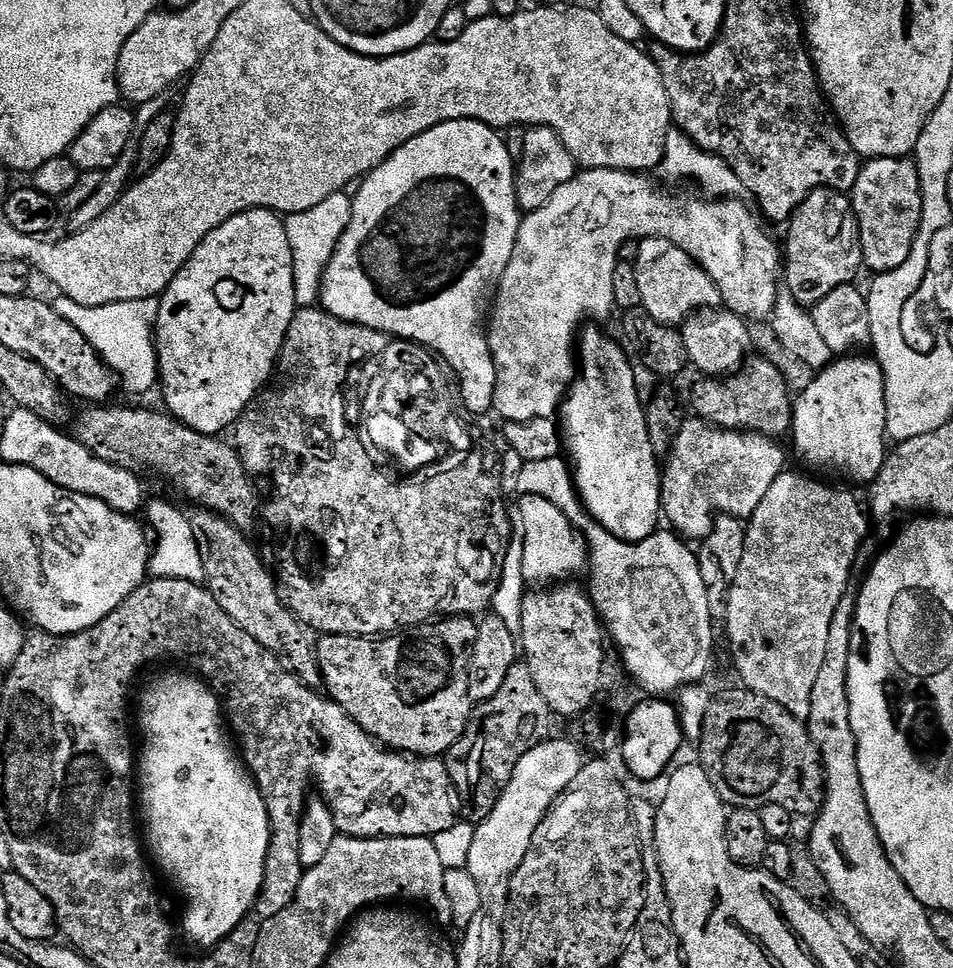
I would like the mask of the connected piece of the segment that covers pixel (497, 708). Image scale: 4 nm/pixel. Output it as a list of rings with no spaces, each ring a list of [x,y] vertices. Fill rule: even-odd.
[[[517,662],[510,666],[498,694],[494,698],[477,703],[472,709],[466,730],[458,742],[446,754],[446,763],[450,778],[460,795],[462,816],[465,821],[485,820],[498,806],[502,790],[514,774],[514,766],[536,744],[545,739],[550,709],[542,690],[534,683],[534,674],[530,674],[527,663]]]

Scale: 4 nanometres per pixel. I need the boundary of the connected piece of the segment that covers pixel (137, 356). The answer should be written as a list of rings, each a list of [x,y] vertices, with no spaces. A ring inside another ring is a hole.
[[[57,295],[54,307],[66,322],[70,322],[78,330],[82,330],[82,338],[94,346],[96,353],[106,361],[109,368],[116,373],[125,389],[144,391],[158,382],[158,369],[156,366],[156,319],[160,309],[159,299],[135,300],[134,302],[118,302],[91,308],[78,306],[68,296]]]

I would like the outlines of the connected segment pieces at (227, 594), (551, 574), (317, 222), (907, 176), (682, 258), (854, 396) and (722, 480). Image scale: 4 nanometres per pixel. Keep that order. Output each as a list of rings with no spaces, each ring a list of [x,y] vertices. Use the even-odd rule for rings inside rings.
[[[197,507],[195,511],[196,513],[191,513],[188,516],[188,521],[196,535],[198,550],[202,554],[206,587],[214,594],[214,598],[218,598],[218,606],[222,606],[222,610],[226,610],[226,614],[230,614],[230,618],[234,618],[234,622],[238,626],[242,626],[242,630],[246,630],[246,634],[250,634],[250,638],[254,638],[254,642],[258,642],[263,648],[273,652],[289,672],[295,672],[303,684],[319,685],[322,677],[320,663],[316,660],[318,633],[310,625],[301,622],[284,605],[280,597],[277,577],[273,573],[272,576],[268,573],[268,568],[260,561],[255,546],[244,537],[247,535],[241,529],[235,528],[231,520],[227,520],[224,516],[218,516],[215,512],[209,512],[207,508]]]
[[[520,496],[520,520],[518,516],[518,524],[524,527],[524,545],[520,548],[520,572],[528,580],[537,580],[537,585],[544,586],[549,582],[564,582],[569,578],[576,578],[580,571],[588,568],[588,545],[584,543],[583,536],[576,531],[575,526],[566,518],[566,514],[562,514],[562,510],[558,510],[558,506],[554,506],[554,502],[546,502],[546,498],[538,498],[537,496]]]
[[[335,192],[314,206],[312,210],[300,211],[285,217],[285,228],[290,241],[291,257],[294,258],[294,294],[297,309],[313,307],[320,296],[325,266],[333,256],[337,242],[341,240],[353,213],[351,195]]]
[[[899,156],[868,160],[860,169],[850,199],[860,231],[864,268],[872,274],[898,270],[910,258],[922,222],[922,190],[915,159]]]
[[[653,236],[640,241],[635,266],[642,293],[640,307],[650,314],[650,318],[658,318],[658,322],[680,326],[693,312],[714,308],[721,303],[720,291],[710,274],[706,274],[706,270],[702,270],[702,266],[692,260],[686,250],[674,246],[674,242]]]
[[[844,354],[833,359],[827,368],[815,373],[813,381],[806,390],[795,397],[792,409],[792,430],[790,441],[796,452],[812,468],[817,468],[825,477],[837,476],[852,484],[871,485],[882,470],[886,455],[886,390],[884,372],[871,355]]]
[[[699,418],[685,419],[660,477],[663,519],[669,520],[681,537],[699,542],[710,534],[713,520],[721,514],[752,517],[770,486],[774,486],[774,478],[785,471],[784,448],[780,444],[779,439],[757,432],[726,432]]]

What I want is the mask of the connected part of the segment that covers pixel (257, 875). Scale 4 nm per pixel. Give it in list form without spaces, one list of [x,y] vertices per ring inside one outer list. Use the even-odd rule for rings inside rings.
[[[172,672],[169,676],[158,677],[140,700],[144,749],[140,748],[138,752],[138,804],[140,808],[144,807],[142,832],[151,859],[160,863],[159,871],[172,876],[188,899],[184,932],[194,943],[204,947],[201,949],[211,950],[247,918],[260,899],[272,827],[268,821],[268,808],[255,780],[241,757],[231,756],[224,745],[226,724],[216,693],[203,679],[187,675]]]

